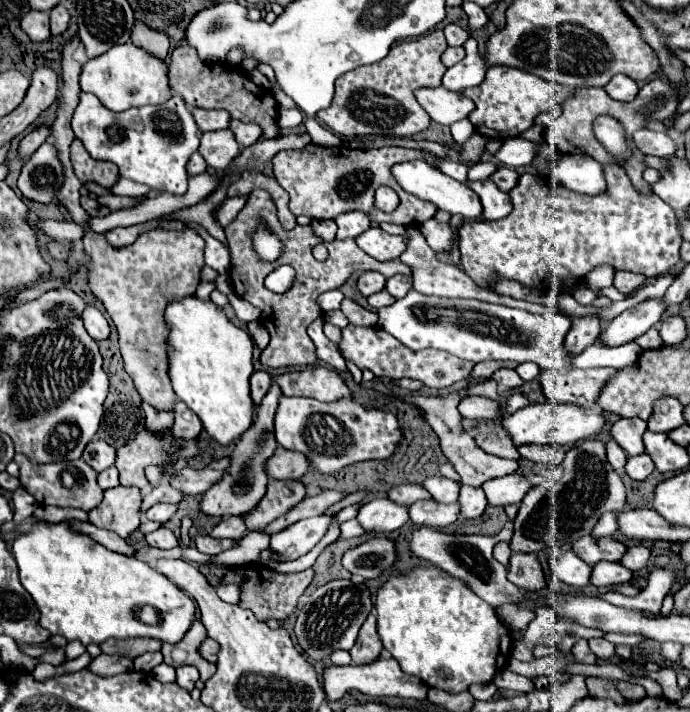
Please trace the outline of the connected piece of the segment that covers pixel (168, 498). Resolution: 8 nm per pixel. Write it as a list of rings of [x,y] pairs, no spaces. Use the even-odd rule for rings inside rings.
[[[160,483],[156,489],[152,489],[148,495],[144,495],[142,499],[142,507],[140,513],[146,513],[152,505],[156,503],[180,503],[184,495],[172,487],[168,487],[168,483]]]

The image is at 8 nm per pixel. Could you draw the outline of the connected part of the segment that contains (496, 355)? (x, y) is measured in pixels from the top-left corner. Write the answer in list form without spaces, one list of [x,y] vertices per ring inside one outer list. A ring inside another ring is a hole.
[[[408,291],[406,297],[398,299],[394,305],[378,311],[378,327],[394,335],[402,345],[410,349],[442,349],[456,357],[480,363],[492,359],[510,359],[516,363],[532,361],[540,369],[592,369],[592,367],[616,367],[624,369],[638,361],[642,349],[638,343],[626,343],[624,347],[602,347],[600,343],[590,345],[580,355],[572,357],[564,351],[564,337],[572,327],[572,319],[562,313],[534,315],[522,309],[512,309],[504,305],[492,305],[468,299],[440,299],[426,297]]]

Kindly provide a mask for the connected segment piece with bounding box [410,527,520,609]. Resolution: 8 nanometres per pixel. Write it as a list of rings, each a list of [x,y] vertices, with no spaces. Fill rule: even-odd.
[[[420,527],[412,535],[410,549],[420,559],[426,559],[426,561],[438,565],[440,569],[448,571],[452,577],[468,579],[468,585],[472,587],[472,591],[476,595],[480,595],[484,601],[488,601],[488,605],[498,609],[500,605],[508,603],[508,599],[516,599],[516,595],[520,595],[518,587],[506,579],[504,565],[494,561],[494,557],[492,557],[494,543],[510,541],[512,533],[514,533],[512,527],[504,527],[496,537],[484,537],[484,535],[446,535],[446,533],[440,533],[436,529],[430,529],[430,527]]]

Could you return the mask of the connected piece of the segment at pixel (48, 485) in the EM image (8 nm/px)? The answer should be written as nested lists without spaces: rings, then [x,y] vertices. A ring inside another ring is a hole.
[[[16,455],[14,461],[20,467],[20,483],[22,487],[36,497],[38,505],[58,505],[58,507],[78,507],[82,511],[90,511],[92,507],[100,505],[102,501],[102,489],[96,483],[96,471],[92,467],[88,467],[82,459],[72,461],[72,463],[52,463],[52,465],[44,465],[44,467],[32,467],[32,463],[28,463],[28,459],[24,459],[24,455]],[[70,471],[76,479],[76,483],[72,487],[64,487],[62,485],[62,473]]]

